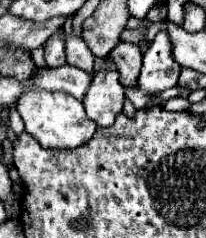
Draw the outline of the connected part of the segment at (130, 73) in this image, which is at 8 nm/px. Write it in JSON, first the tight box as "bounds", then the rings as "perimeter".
{"bounds":[112,43,142,87],"perimeter":[[[120,43],[112,53],[112,61],[118,65],[120,83],[124,87],[138,87],[138,75],[142,69],[142,53],[130,43]]]}

